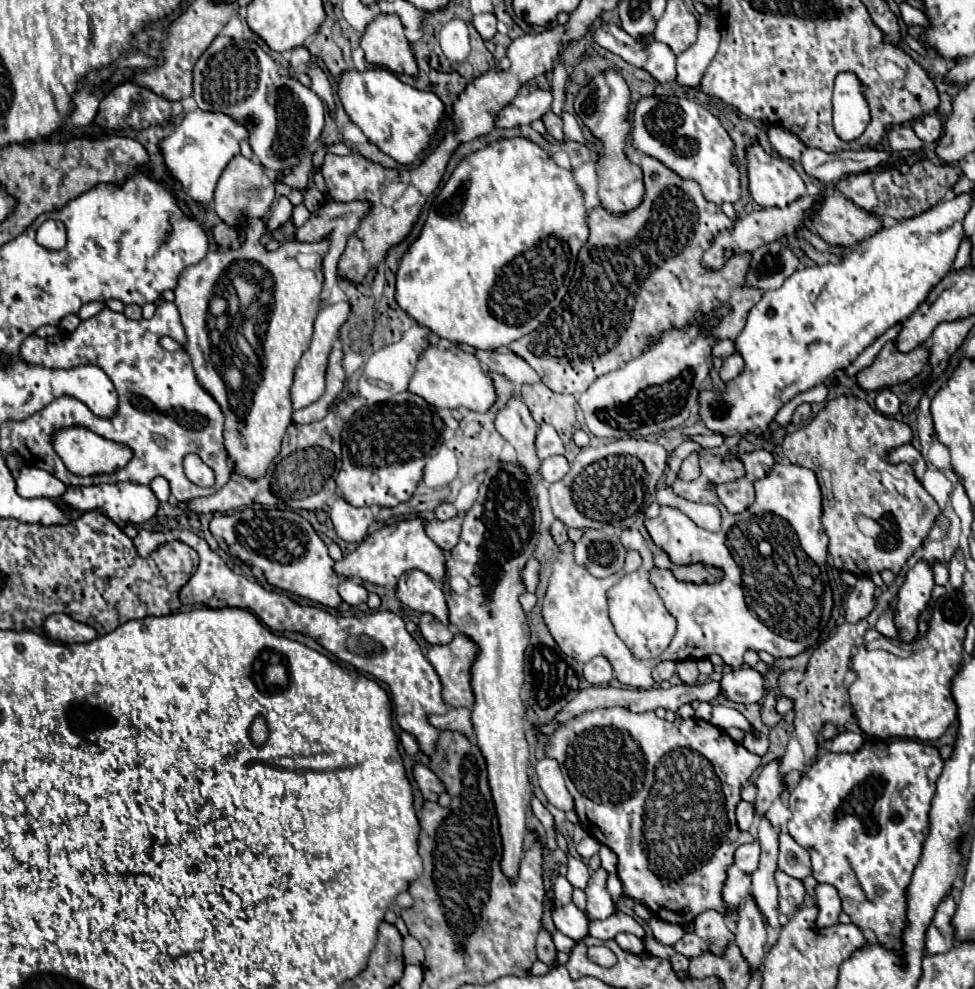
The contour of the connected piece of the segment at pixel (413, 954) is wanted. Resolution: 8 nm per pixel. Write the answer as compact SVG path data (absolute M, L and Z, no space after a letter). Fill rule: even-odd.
M411 934L403 936L403 958L405 958L405 964L421 964L423 962L423 948L415 938L411 938Z

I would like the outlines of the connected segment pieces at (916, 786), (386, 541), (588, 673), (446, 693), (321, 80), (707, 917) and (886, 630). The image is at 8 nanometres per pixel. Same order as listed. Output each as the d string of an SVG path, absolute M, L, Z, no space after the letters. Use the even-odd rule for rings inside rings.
M887 740L865 742L855 754L827 752L815 760L815 764L801 778L791 792L789 810L791 820L787 824L789 834L807 848L813 862L813 878L819 884L831 884L835 878L835 860L839 860L839 846L845 854L851 870L855 872L855 886L843 890L843 912L851 916L851 922L865 930L873 930L879 944L885 948L901 950L901 932L907 924L905 918L905 888L911 880L913 868L921 856L921 844L929 832L929 808L935 794L935 780L943 770L943 760L937 748L915 740Z
M419 518L403 520L403 522L385 526L377 532L373 532L357 546L355 552L343 556L343 560L335 562L335 566L333 566L333 570L341 578L363 580L373 586L385 586L391 590L397 586L399 576L413 568L427 572L433 580L441 580L445 574L445 554L431 538L427 538L427 534L423 530L423 522Z
M597 656L585 664L585 680L593 686L607 686L613 678L613 668L607 658Z
M455 634L453 642L449 642L445 646L431 646L431 650L427 652L427 660L433 664L435 672L439 674L439 680L443 684L443 702L451 708L455 708L455 706L471 708L475 702L471 684L469 684L469 668L471 668L475 654L477 654L477 646L463 634Z
M317 64L309 66L307 74L309 74L309 78L311 78L311 86L309 86L309 88L311 88L315 94L319 94L319 98L321 98L325 104L333 106L333 88L331 88L329 74L327 74L323 68L319 68Z
M705 910L699 914L699 918L695 918L695 932L685 934L685 938L679 940L673 948L687 958L695 958L703 952L721 954L731 940L733 934L727 930L725 918L715 910Z
M887 608L879 616L879 622L875 624L875 630L881 632L883 636L887 636L887 638L899 638L899 632L897 632L897 626L895 626L895 610L893 608Z

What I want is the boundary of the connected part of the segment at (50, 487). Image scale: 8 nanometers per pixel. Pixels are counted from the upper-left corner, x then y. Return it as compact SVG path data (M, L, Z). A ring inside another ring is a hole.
M23 466L17 472L17 494L23 498L59 498L65 492L65 484L41 468Z

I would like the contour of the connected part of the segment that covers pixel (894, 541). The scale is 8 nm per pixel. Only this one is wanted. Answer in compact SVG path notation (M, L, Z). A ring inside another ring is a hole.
M839 396L835 400L829 400L827 406L807 426L797 428L795 432L785 436L783 454L793 464L813 470L819 480L821 494L823 494L823 518L821 520L823 520L823 528L829 536L829 554L833 556L837 570L851 572L855 576L871 576L873 572L881 572L883 568L889 568L893 574L897 574L901 570L901 566L907 562L907 558L915 552L915 548L927 538L929 530L933 528L933 522L939 514L937 502L929 494L925 500L925 488L915 478L909 464L893 466L885 460L887 450L909 444L911 438L913 438L913 432L905 422L877 414L865 400L855 398L855 396ZM883 474L889 474L893 480L905 482L905 488L901 488L899 492L893 492L893 486L887 488L881 482ZM863 514L871 516L877 522L887 516L887 548L881 548L877 538L869 538L859 532L857 518Z

